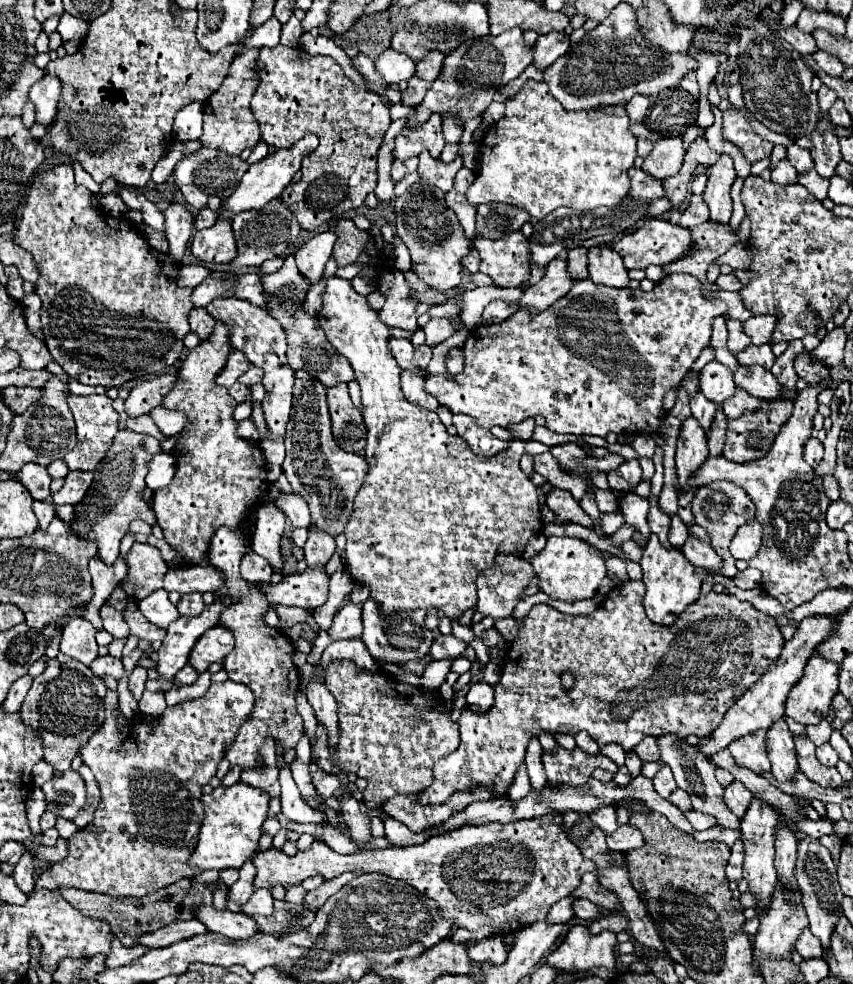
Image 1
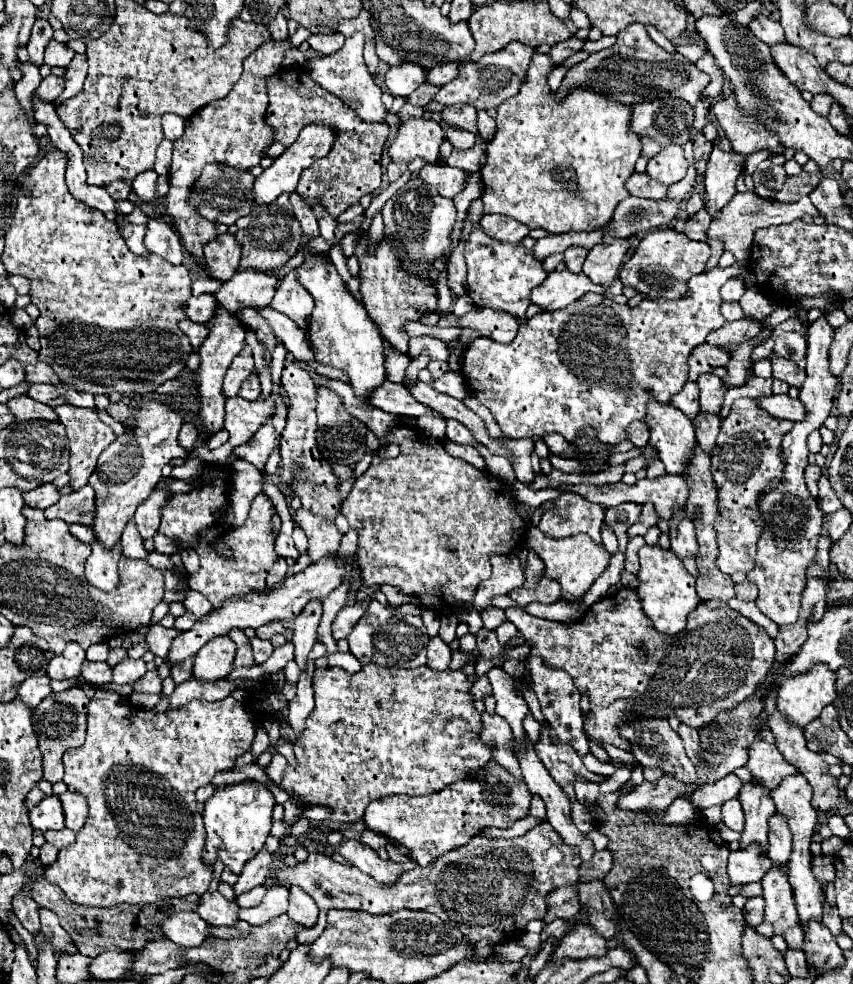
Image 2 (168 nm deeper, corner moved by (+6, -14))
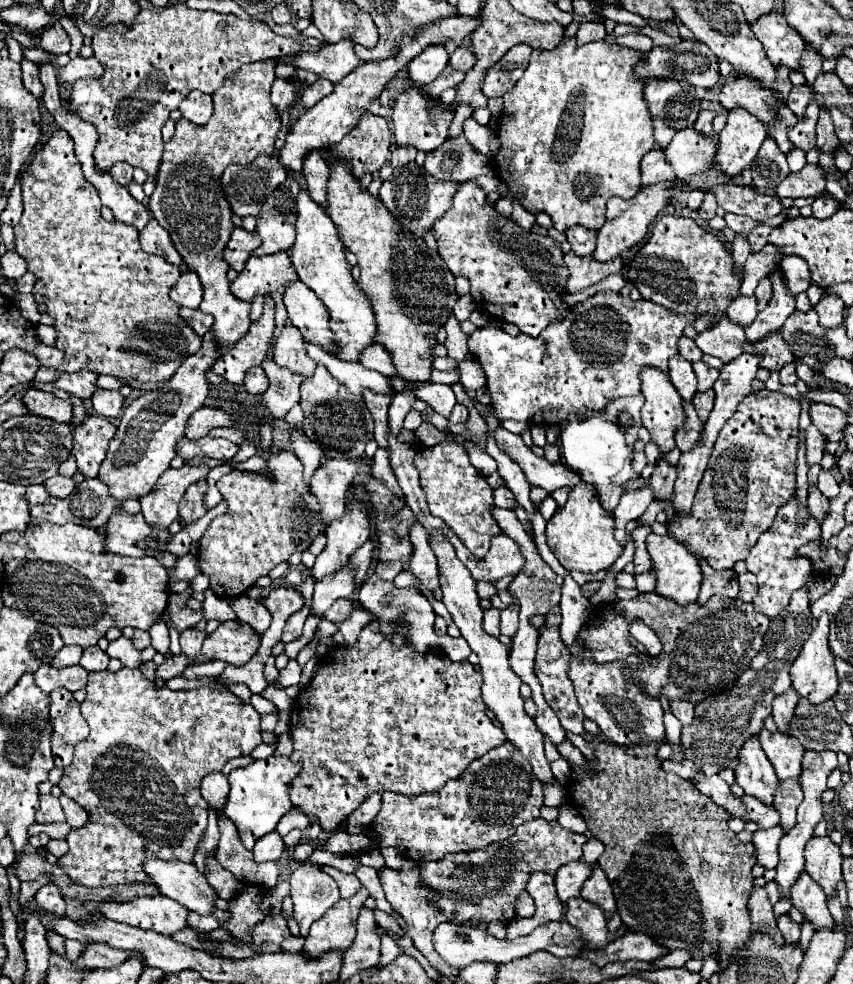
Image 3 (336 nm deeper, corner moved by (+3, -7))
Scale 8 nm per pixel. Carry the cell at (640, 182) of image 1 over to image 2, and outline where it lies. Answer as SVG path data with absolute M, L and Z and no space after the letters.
M634 172L628 180L626 180L626 188L632 196L638 198L648 198L648 200L660 200L666 196L668 188L652 178L648 178L648 174L638 174Z

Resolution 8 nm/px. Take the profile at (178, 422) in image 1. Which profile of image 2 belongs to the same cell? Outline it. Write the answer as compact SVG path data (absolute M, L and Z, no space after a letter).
M186 422L186 424L182 426L182 430L180 430L178 440L180 440L180 444L184 444L184 446L192 446L192 444L196 442L198 434L200 434L198 426L196 426L196 424L192 424L192 422Z

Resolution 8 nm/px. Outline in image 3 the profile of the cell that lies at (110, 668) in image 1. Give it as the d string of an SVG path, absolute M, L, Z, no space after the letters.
M91 647L83 651L83 657L79 661L87 671L105 671L109 665L109 657L99 647Z

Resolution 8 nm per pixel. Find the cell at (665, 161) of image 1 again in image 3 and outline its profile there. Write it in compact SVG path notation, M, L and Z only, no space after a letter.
M687 127L675 133L673 141L665 149L665 157L675 171L675 177L687 179L713 165L715 149L715 137L703 137L701 133L695 133L693 127Z

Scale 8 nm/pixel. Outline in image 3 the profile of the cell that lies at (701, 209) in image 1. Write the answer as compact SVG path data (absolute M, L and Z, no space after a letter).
M707 193L707 195L705 195L705 201L703 201L701 207L697 209L697 213L699 213L699 217L701 217L703 221L711 221L711 219L717 215L717 201L715 201L713 193Z

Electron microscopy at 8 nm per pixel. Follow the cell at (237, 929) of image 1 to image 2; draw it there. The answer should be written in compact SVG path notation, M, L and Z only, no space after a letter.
M176 912L160 922L160 930L180 946L200 946L208 938L208 924L196 912Z

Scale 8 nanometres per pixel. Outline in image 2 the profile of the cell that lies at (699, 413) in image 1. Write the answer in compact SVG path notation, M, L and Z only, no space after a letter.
M690 382L684 384L684 388L672 396L670 400L676 408L680 408L688 418L696 418L696 414L700 412L700 406L698 406L698 388L696 388L696 382Z

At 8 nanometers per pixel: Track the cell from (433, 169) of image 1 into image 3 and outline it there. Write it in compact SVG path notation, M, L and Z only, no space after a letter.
M463 135L447 139L439 149L427 153L423 169L437 181L465 183L491 171L489 157L475 151Z

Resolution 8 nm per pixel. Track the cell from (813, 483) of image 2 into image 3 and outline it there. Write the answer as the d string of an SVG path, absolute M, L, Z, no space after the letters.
M809 485L807 507L811 509L811 515L821 521L825 517L825 513L827 513L827 505L829 505L829 499L819 491L819 487L817 485Z

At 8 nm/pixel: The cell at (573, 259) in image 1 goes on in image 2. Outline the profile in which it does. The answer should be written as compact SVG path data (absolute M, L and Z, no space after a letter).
M572 246L564 252L564 262L566 262L566 268L570 272L582 272L582 264L586 260L586 254L588 254L588 248L580 248L580 246Z

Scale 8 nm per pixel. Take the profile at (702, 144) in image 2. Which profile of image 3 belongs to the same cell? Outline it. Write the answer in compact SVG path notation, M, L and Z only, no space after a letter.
M701 111L699 117L697 117L697 121L695 121L695 125L693 125L693 129L695 129L697 133L705 135L705 137L713 135L713 125L711 125L713 117L715 117L713 111Z

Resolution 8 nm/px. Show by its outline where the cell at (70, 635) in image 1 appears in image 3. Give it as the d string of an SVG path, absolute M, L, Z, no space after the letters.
M71 645L71 647L63 647L55 659L51 661L53 667L71 667L71 665L77 665L79 659L81 659L81 653L83 649L79 645Z

